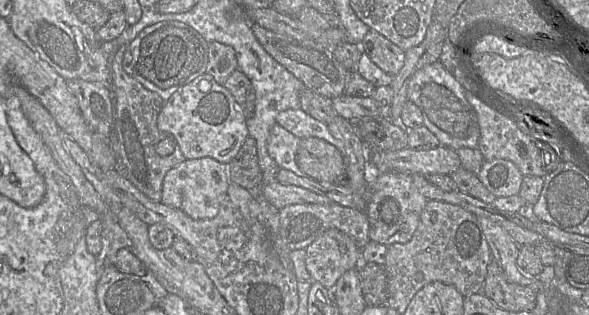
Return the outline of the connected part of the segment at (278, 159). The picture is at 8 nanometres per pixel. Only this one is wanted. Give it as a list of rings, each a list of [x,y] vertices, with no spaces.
[[[275,124],[270,130],[268,154],[280,169],[287,169],[297,176],[305,176],[296,162],[300,138]]]

